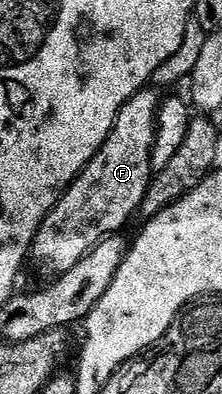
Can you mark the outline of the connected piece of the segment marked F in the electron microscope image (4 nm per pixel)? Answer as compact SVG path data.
M121 108L101 150L42 221L42 227L34 235L32 258L57 270L73 268L103 237L124 230L132 214L139 211L152 179L150 157L156 138L157 113L158 108L150 108L150 116L126 116L126 110Z

